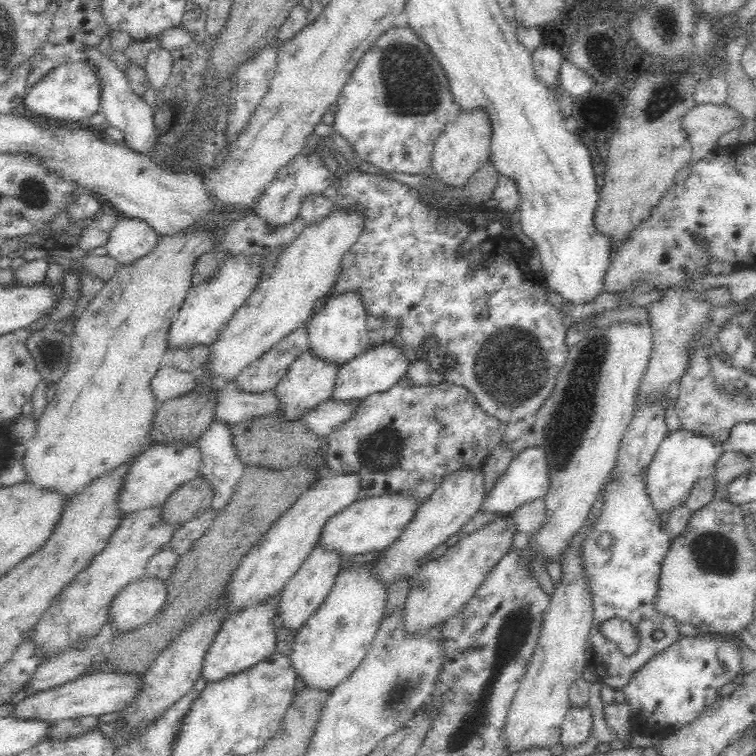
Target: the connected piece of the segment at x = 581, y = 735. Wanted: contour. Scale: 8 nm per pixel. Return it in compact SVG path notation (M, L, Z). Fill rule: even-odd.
M571 705L560 728L558 743L562 750L582 746L592 736L593 731L593 715L589 706Z

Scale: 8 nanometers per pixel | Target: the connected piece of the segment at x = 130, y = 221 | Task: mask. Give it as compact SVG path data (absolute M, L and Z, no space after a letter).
M121 215L110 231L107 256L118 264L133 262L156 246L159 234L142 218Z

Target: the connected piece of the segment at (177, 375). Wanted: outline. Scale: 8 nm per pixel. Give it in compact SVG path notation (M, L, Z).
M160 367L152 379L152 390L159 404L178 394L184 394L192 386L194 372L185 373L172 367Z

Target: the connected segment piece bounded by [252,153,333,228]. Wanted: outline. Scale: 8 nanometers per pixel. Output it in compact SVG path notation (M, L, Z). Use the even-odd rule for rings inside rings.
M315 153L307 155L298 154L290 165L284 167L276 175L274 182L265 190L262 197L256 203L253 214L260 217L264 224L278 228L292 222L300 212L300 200L308 192L322 192L328 186L333 185L330 171Z

